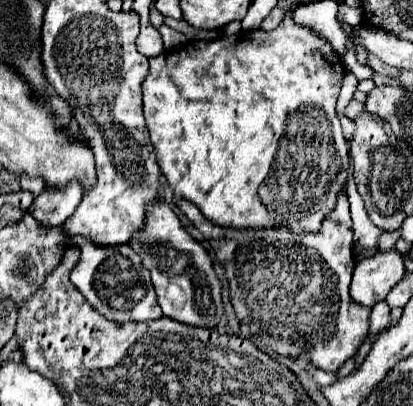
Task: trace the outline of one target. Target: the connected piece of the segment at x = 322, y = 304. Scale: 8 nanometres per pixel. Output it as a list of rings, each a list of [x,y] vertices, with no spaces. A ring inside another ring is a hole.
[[[339,194],[337,208],[327,214],[317,234],[297,236],[287,228],[267,228],[267,230],[223,230],[221,226],[211,226],[203,218],[197,206],[187,200],[177,200],[177,206],[187,216],[187,220],[207,238],[215,250],[215,258],[225,268],[229,280],[229,300],[237,306],[233,308],[237,320],[243,326],[249,326],[251,334],[257,336],[263,344],[283,356],[307,358],[315,368],[325,372],[337,372],[339,364],[355,356],[355,350],[363,344],[363,338],[369,334],[369,308],[355,306],[349,298],[349,282],[355,268],[353,256],[353,230],[349,216],[347,194]],[[265,256],[271,256],[271,268],[265,268]]]

